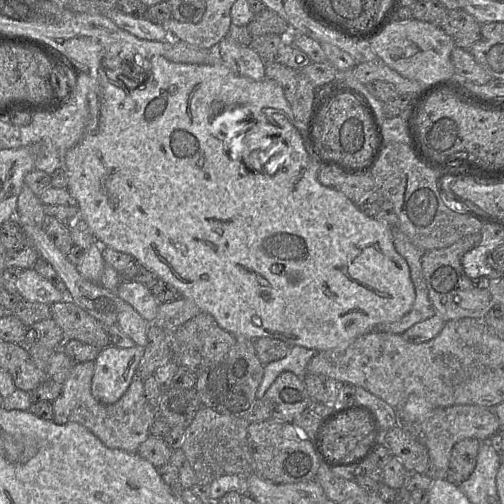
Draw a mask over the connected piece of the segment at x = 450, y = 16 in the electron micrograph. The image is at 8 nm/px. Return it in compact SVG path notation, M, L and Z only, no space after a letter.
M464 9L447 10L444 18L439 22L440 28L449 35L456 47L469 49L480 38L481 25L472 15Z

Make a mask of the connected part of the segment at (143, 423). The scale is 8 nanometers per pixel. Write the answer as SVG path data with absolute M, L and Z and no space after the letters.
M95 362L75 364L66 381L62 384L60 396L54 400L53 421L57 424L77 422L88 428L102 443L111 449L121 449L136 453L138 447L149 436L149 428L157 416L144 394L144 380L135 377L124 395L114 404L102 404L91 393Z

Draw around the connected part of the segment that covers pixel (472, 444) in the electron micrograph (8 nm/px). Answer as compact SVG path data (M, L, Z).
M466 438L453 446L445 477L450 483L459 486L472 474L476 466L479 443L475 438Z

